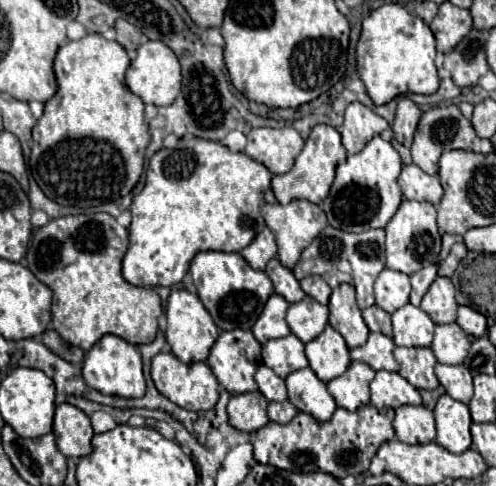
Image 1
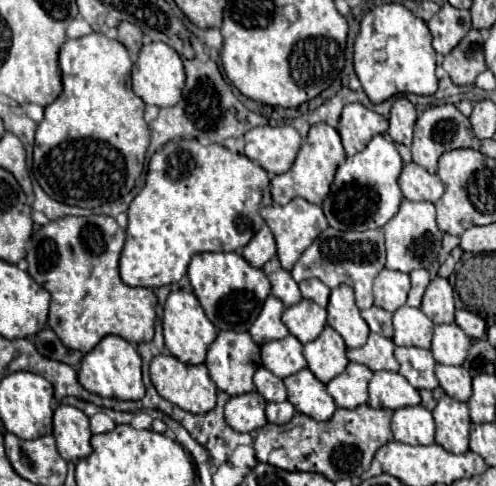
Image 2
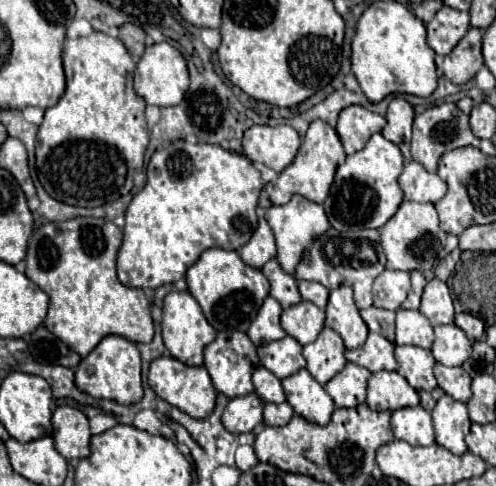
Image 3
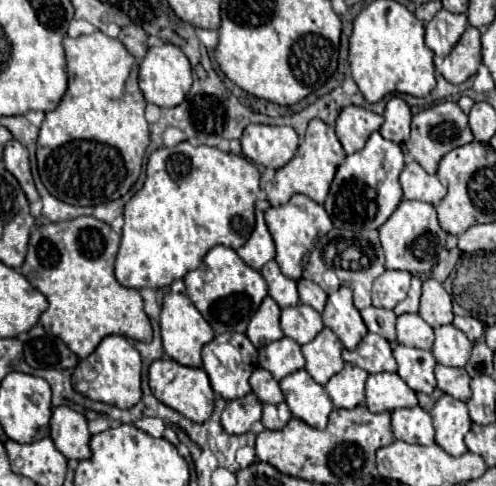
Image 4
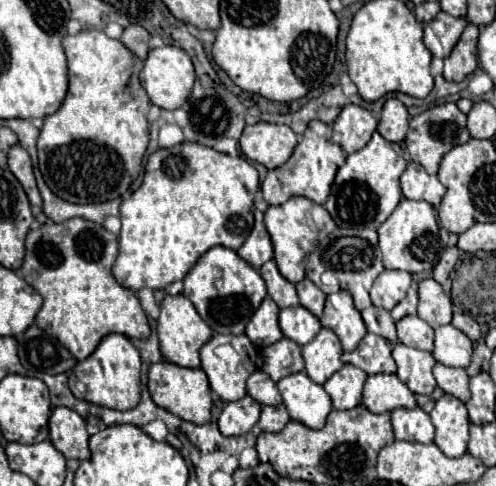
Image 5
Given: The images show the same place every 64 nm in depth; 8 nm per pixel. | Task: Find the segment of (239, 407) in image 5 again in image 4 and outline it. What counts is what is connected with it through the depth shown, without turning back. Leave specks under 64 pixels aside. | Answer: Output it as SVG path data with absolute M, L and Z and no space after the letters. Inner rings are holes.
M248 394L238 400L230 400L222 412L222 428L228 434L246 434L254 422L262 418L262 402L256 394Z

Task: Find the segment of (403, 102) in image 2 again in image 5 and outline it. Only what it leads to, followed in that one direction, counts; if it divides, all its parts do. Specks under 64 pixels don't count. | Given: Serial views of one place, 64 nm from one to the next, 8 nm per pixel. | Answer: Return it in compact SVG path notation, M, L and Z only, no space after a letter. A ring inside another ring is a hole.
M390 98L382 108L378 132L390 142L402 142L408 132L408 122L410 122L410 114L406 106L398 98Z

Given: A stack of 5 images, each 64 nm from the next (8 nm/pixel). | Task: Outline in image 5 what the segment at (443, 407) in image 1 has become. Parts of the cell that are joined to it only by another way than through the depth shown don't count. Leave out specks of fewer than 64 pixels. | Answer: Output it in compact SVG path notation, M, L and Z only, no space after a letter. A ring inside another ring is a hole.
M444 394L436 402L430 416L436 428L436 438L434 438L436 446L450 458L460 458L462 454L466 454L470 418L464 402L460 402L450 394Z

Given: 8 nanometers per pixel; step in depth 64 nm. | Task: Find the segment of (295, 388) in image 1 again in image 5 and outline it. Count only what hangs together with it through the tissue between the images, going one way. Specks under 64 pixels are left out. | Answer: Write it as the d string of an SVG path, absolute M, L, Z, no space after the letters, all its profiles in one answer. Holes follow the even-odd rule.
M296 372L282 378L276 386L292 420L314 430L324 428L332 410L332 400L320 384L312 382L306 372Z

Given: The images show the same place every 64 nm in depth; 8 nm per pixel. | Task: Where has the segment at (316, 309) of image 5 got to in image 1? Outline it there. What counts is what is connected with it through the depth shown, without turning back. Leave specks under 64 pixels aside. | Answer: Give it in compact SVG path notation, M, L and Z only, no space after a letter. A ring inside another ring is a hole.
M306 276L300 284L302 284L302 290L308 296L312 296L314 300L318 300L320 304L328 304L332 288L326 284L326 280L322 276Z

